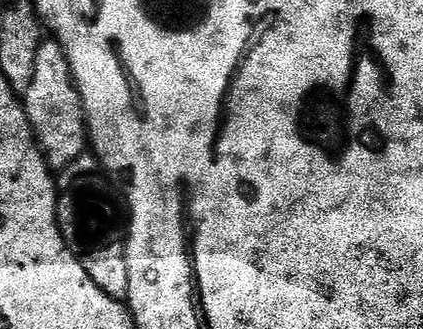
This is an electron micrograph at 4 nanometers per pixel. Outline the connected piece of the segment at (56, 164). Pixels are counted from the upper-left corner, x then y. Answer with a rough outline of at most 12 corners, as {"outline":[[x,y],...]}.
{"outline":[[42,41],[23,96],[54,172],[87,150],[81,93],[63,48]]}

